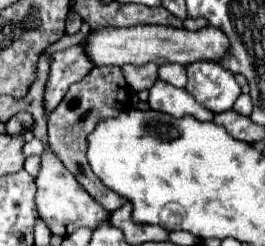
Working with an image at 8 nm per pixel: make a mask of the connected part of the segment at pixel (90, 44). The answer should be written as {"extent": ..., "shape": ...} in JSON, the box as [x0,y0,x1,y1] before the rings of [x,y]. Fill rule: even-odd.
{"extent":[86,25,228,65],"shape":[[[138,25],[138,27],[122,27],[122,29],[98,29],[90,31],[86,37],[86,51],[88,57],[96,65],[146,65],[146,63],[178,63],[178,65],[190,65],[196,61],[214,61],[218,63],[226,53],[228,37],[218,31],[216,27],[204,27],[200,31],[186,31],[186,29],[172,29],[164,25]]]}

